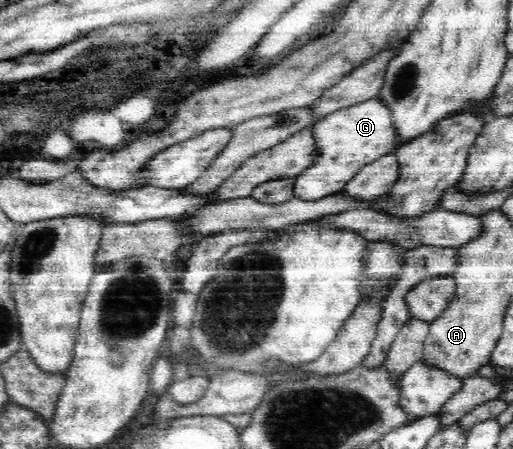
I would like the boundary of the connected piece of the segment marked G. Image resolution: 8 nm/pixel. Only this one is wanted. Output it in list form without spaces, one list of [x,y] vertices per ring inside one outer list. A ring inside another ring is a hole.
[[[379,98],[367,99],[327,114],[312,126],[312,130],[319,145],[320,157],[310,169],[296,176],[293,192],[295,198],[308,201],[339,193],[363,166],[394,150],[399,142],[399,131],[391,109]]]

